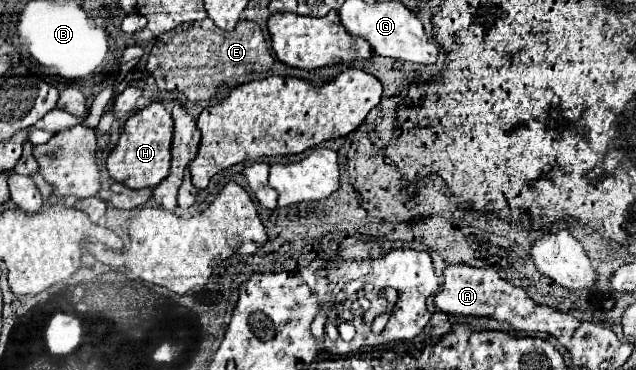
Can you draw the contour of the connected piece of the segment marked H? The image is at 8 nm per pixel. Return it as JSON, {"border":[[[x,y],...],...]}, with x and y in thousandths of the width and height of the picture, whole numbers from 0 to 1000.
{"border":[[[245,273],[233,289],[226,289],[223,300],[217,300],[214,311],[208,311],[198,327],[198,343],[189,365],[186,392],[179,397],[179,408],[173,414],[173,424],[167,435],[173,478],[186,495],[201,500],[204,511],[223,511],[223,505],[242,511],[245,500],[252,500],[252,489],[261,484],[267,468],[270,354],[274,354],[274,332],[258,289],[258,278]]]}

